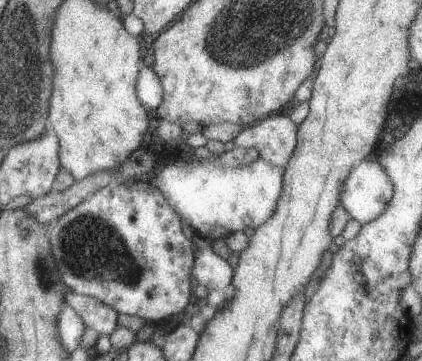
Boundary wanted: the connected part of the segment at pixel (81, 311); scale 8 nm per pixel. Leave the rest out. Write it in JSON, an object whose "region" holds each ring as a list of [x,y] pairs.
{"region":[[[68,290],[63,292],[63,304],[76,312],[82,323],[99,336],[110,335],[119,328],[116,310],[93,297],[78,295]]]}

